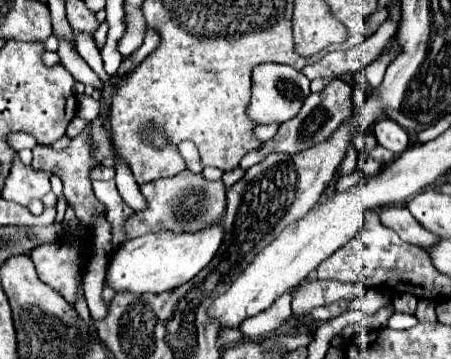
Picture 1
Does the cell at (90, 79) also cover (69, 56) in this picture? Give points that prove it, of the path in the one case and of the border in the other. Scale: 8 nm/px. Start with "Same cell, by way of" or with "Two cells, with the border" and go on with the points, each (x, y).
Same cell, by way of (78, 67)

